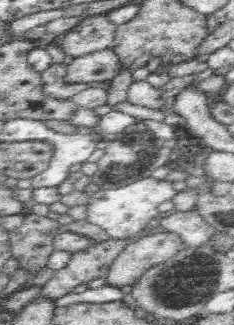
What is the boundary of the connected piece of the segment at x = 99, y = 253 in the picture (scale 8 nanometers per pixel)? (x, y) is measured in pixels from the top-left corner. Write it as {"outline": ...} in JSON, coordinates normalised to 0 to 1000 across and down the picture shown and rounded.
{"outline":[[[679,689],[632,708],[607,705],[573,726],[521,738],[462,735],[308,778],[274,825],[218,837],[214,862],[179,880],[179,902],[197,914],[239,920],[282,898],[303,902],[338,874],[380,871],[385,862],[419,852],[444,855],[479,803],[543,751],[581,745],[590,732],[615,732],[632,720],[684,720],[714,711]]]}

